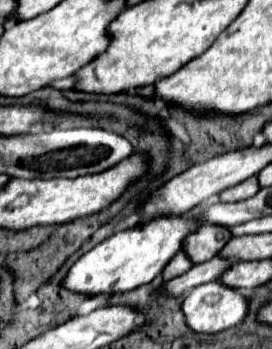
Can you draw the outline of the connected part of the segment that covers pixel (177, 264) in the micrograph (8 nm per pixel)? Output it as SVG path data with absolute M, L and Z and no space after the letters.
M186 252L176 254L176 256L166 264L162 276L164 276L164 280L172 280L172 278L176 278L176 276L186 274L186 270L190 270L190 266L194 266L194 262L190 262L190 258L188 258Z

